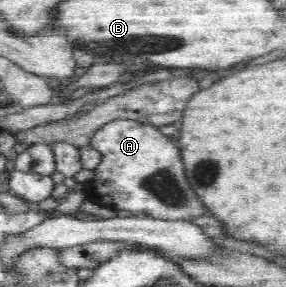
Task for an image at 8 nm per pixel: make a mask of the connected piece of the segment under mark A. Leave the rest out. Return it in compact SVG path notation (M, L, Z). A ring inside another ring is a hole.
M126 117L125 119L114 119L97 129L89 144L101 152L102 158L95 169L95 179L85 183L86 198L97 201L99 205L108 210L109 214L119 209L131 212L133 217L137 217L138 214L147 214L146 217L159 220L188 222L197 217L211 217L201 200L191 191L175 137L161 134L154 125L139 123L135 121L135 118Z

